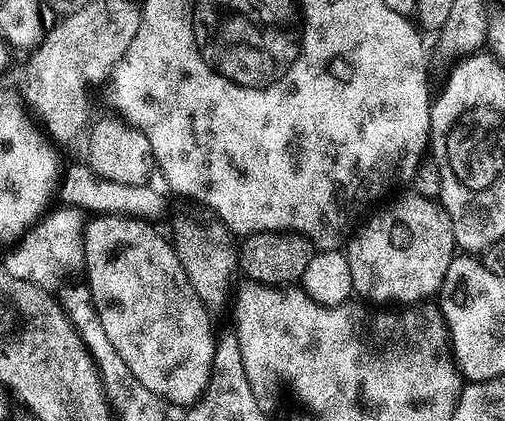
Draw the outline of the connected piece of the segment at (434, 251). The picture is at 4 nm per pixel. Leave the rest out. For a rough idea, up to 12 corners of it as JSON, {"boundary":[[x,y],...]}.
{"boundary":[[407,193],[344,253],[367,303],[422,304],[456,257],[441,201]]}

